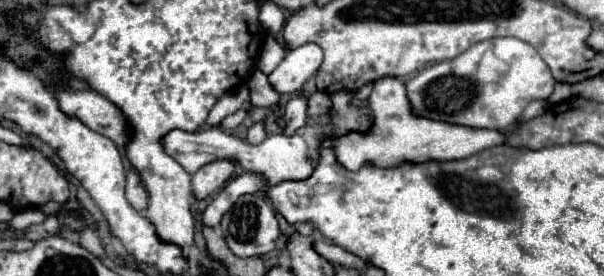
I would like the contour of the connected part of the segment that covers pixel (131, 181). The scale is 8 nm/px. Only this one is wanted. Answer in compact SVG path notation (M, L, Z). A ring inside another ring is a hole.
M134 169L128 171L128 175L126 175L126 199L136 211L142 211L148 201L148 193L140 181L140 175L134 173Z

